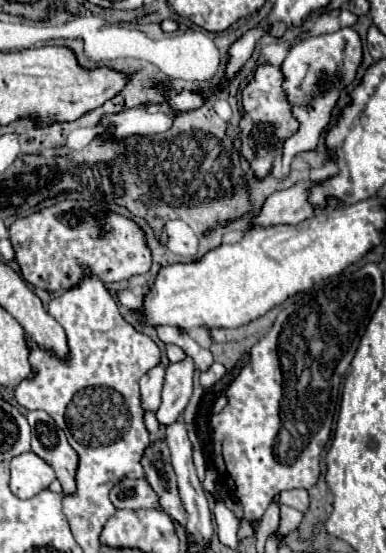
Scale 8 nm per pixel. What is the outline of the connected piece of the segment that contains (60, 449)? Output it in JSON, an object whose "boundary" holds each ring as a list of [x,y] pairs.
{"boundary":[[[27,411],[27,421],[31,427],[31,449],[41,459],[45,459],[63,485],[65,493],[75,491],[75,467],[77,453],[67,443],[65,433],[45,411]]]}

